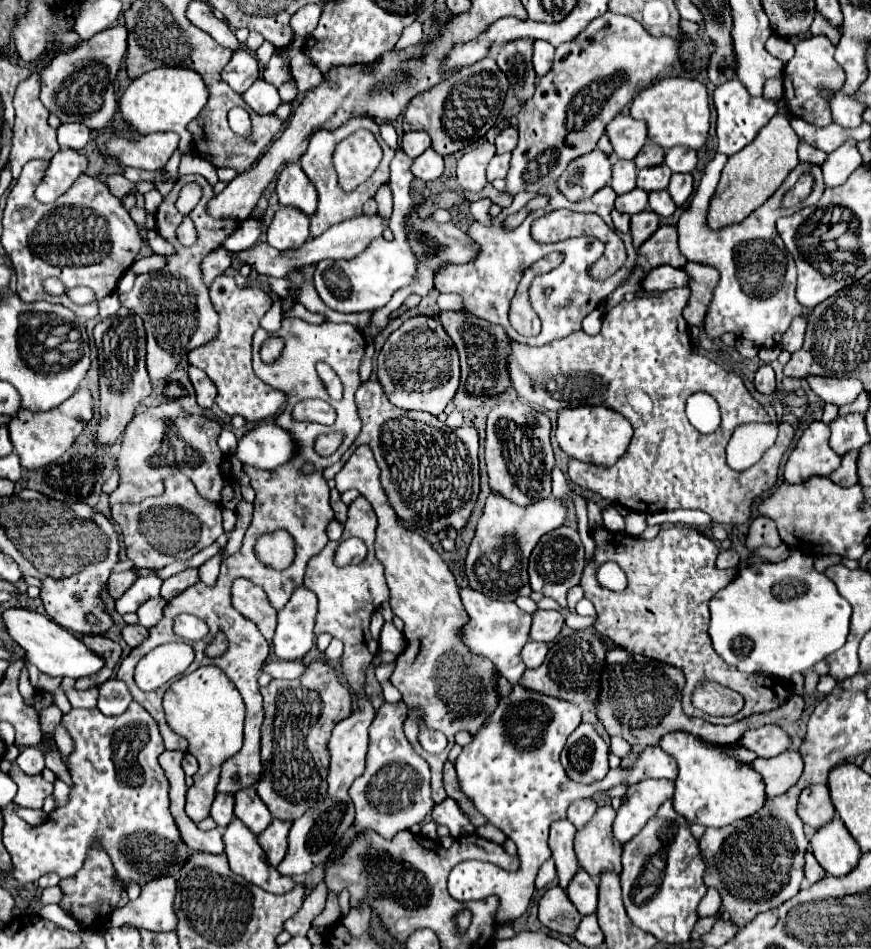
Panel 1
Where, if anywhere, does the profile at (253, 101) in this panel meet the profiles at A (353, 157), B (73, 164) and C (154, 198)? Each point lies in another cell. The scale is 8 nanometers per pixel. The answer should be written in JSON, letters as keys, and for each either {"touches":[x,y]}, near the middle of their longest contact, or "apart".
{"A":"apart","B":"apart","C":"apart"}

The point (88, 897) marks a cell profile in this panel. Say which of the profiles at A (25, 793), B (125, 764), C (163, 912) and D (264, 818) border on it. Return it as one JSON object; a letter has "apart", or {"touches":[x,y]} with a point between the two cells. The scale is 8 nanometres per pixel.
{"A":"apart","B":{"touches":[110,864]},"C":{"touches":[106,917]},"D":"apart"}

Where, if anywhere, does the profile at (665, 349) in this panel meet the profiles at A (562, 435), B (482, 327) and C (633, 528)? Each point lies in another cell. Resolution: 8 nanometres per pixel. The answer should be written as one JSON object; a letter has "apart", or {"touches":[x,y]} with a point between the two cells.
{"A":{"touches":[613,411]},"B":{"touches":[507,365]},"C":{"touches":[637,512]}}

